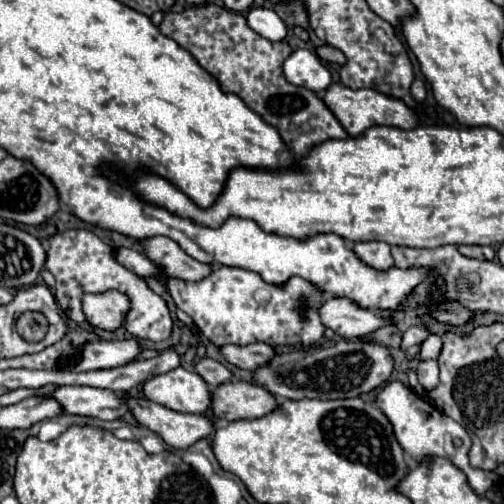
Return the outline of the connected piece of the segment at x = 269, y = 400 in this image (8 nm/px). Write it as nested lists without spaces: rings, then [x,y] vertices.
[[[230,381],[212,393],[212,411],[226,421],[260,419],[264,413],[272,413],[278,405],[278,399],[266,387],[248,381]]]

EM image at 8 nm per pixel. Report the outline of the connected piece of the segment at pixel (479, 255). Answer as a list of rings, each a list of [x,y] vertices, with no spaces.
[[[460,245],[458,251],[466,257],[472,257],[472,259],[486,259],[484,257],[484,247],[480,247],[480,245]]]

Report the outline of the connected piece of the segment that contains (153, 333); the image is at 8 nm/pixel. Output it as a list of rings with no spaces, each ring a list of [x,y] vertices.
[[[68,229],[62,233],[56,233],[50,237],[50,249],[46,259],[46,269],[56,277],[56,301],[60,309],[76,323],[84,323],[84,311],[82,311],[82,297],[84,293],[106,293],[110,289],[116,289],[124,293],[130,299],[130,309],[124,317],[124,329],[146,341],[164,341],[172,335],[172,317],[166,301],[156,295],[148,283],[122,267],[116,261],[116,249],[100,241],[92,231],[86,229]]]

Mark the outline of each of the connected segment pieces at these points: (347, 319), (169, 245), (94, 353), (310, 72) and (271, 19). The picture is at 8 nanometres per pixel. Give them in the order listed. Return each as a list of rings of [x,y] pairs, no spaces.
[[[330,297],[320,309],[322,323],[344,339],[360,339],[374,333],[380,327],[392,325],[392,317],[374,315],[370,309],[360,309],[348,297]]]
[[[152,237],[146,241],[144,253],[158,265],[166,269],[168,277],[178,277],[184,281],[202,281],[212,273],[212,263],[200,263],[190,257],[174,239],[170,237]]]
[[[136,339],[126,341],[92,341],[84,345],[80,363],[64,365],[64,369],[80,369],[80,371],[96,371],[96,369],[112,369],[120,365],[132,363],[140,355],[140,345]]]
[[[296,49],[284,61],[284,77],[290,83],[306,87],[314,93],[324,93],[332,83],[332,75],[328,68],[308,49]]]
[[[254,7],[254,9],[250,9],[246,19],[248,19],[248,25],[258,35],[262,35],[264,39],[268,39],[268,41],[284,41],[286,25],[284,25],[284,21],[272,9]]]

